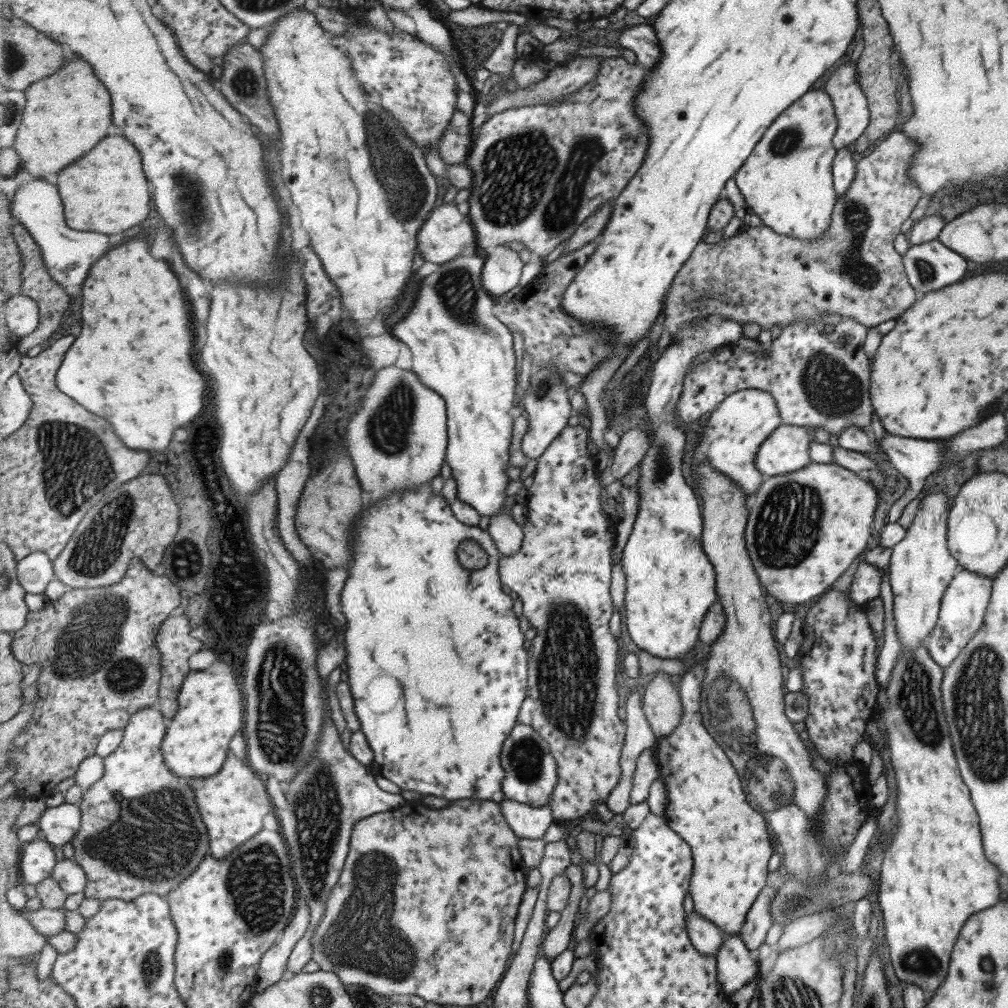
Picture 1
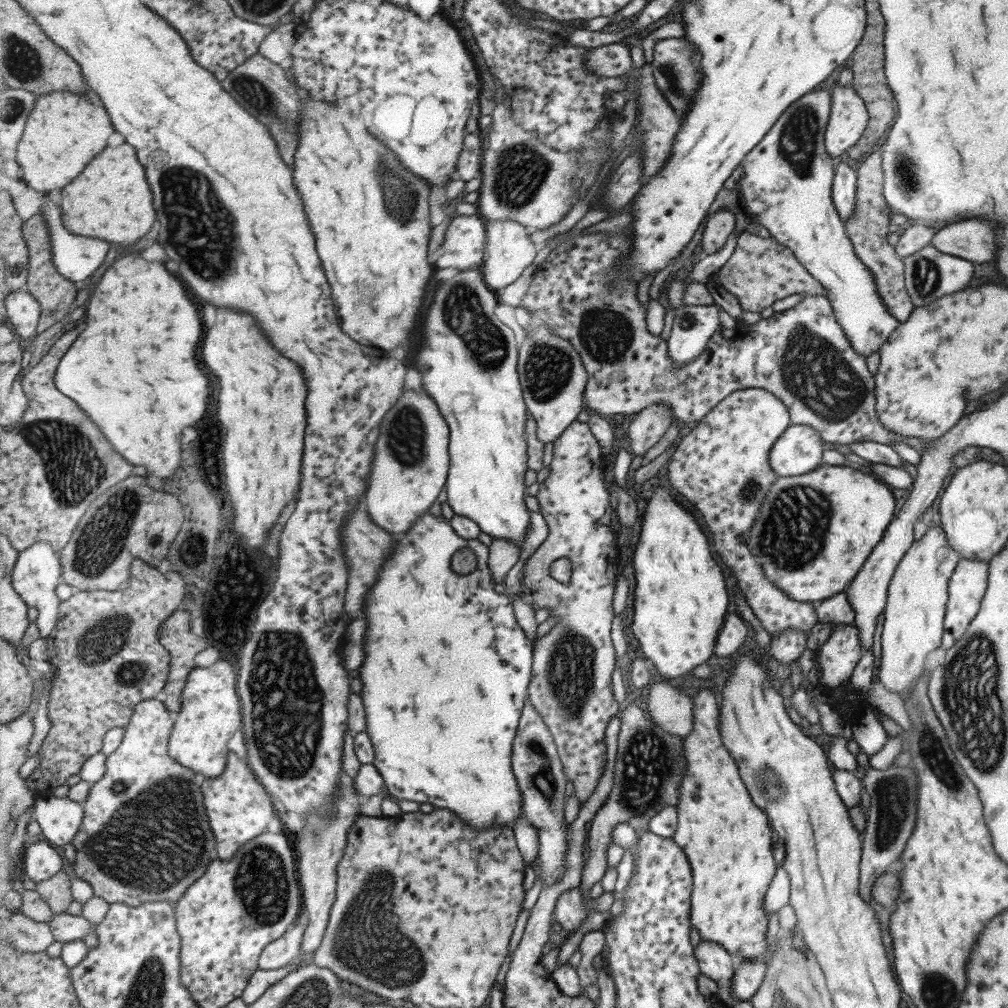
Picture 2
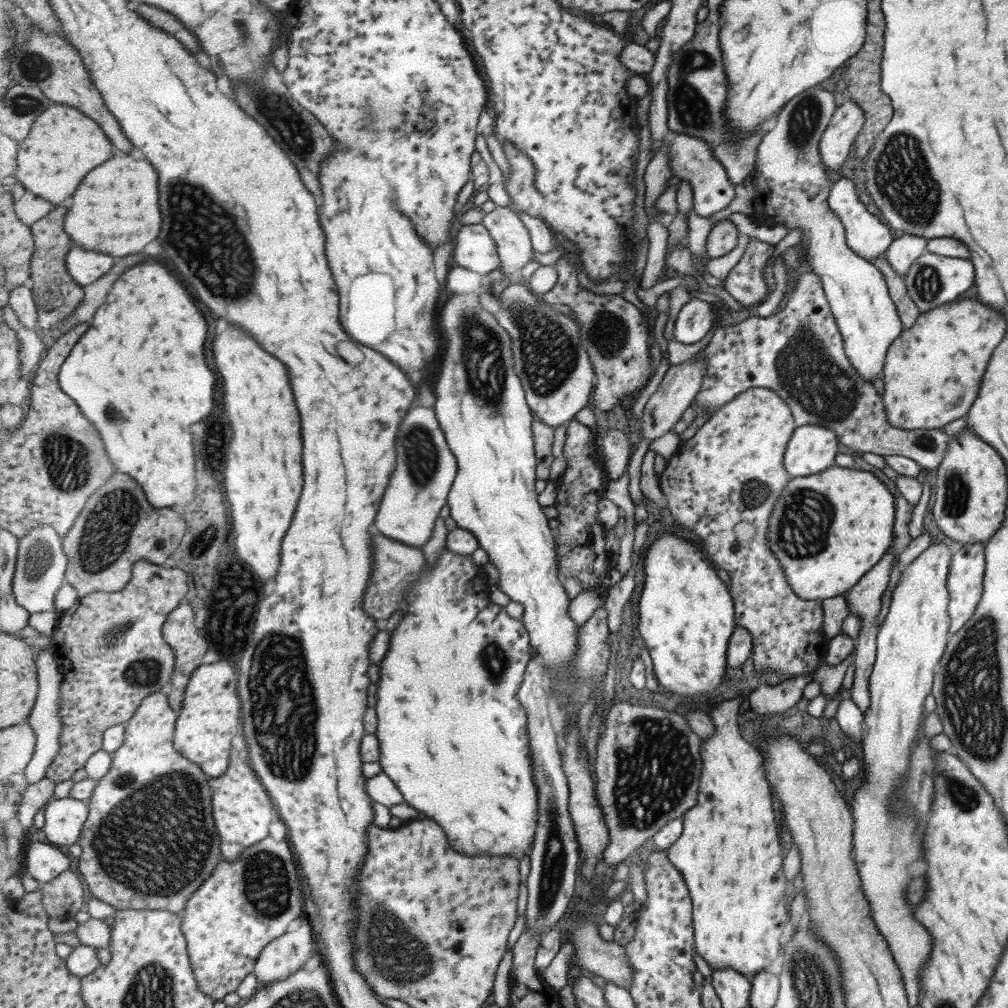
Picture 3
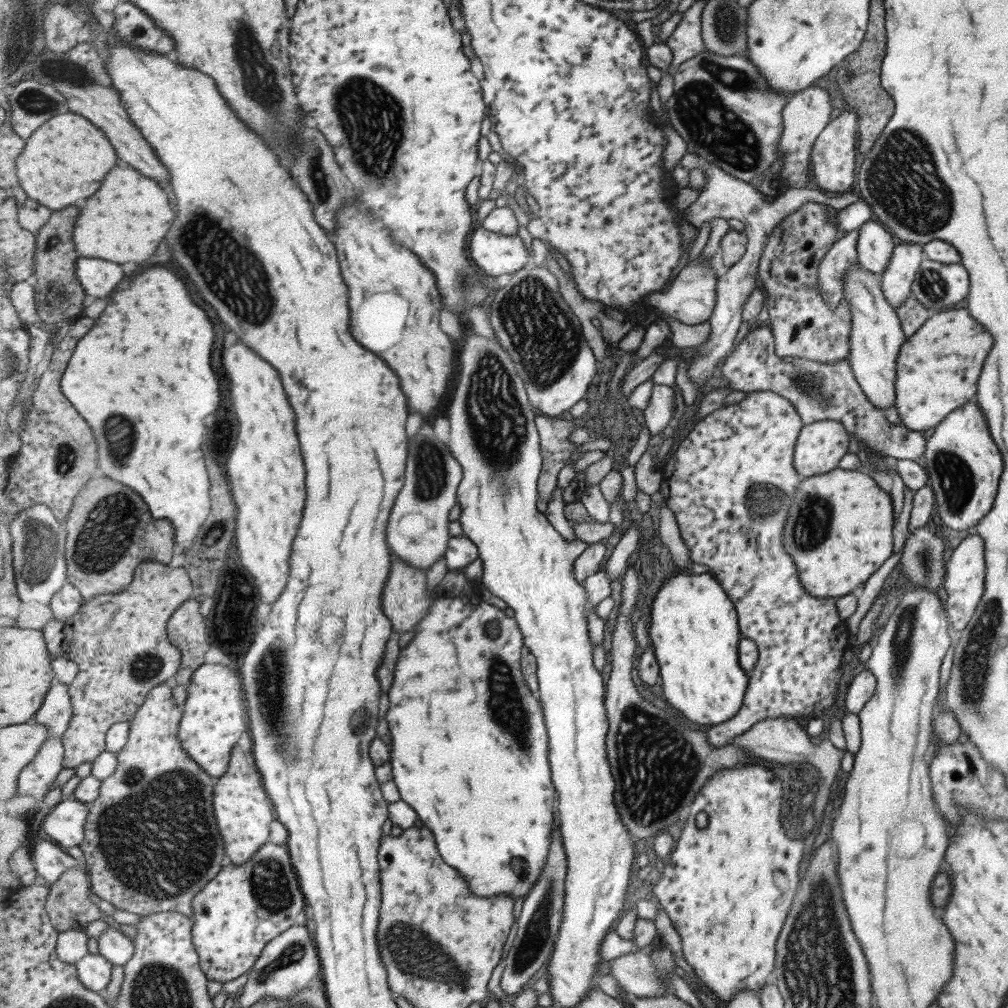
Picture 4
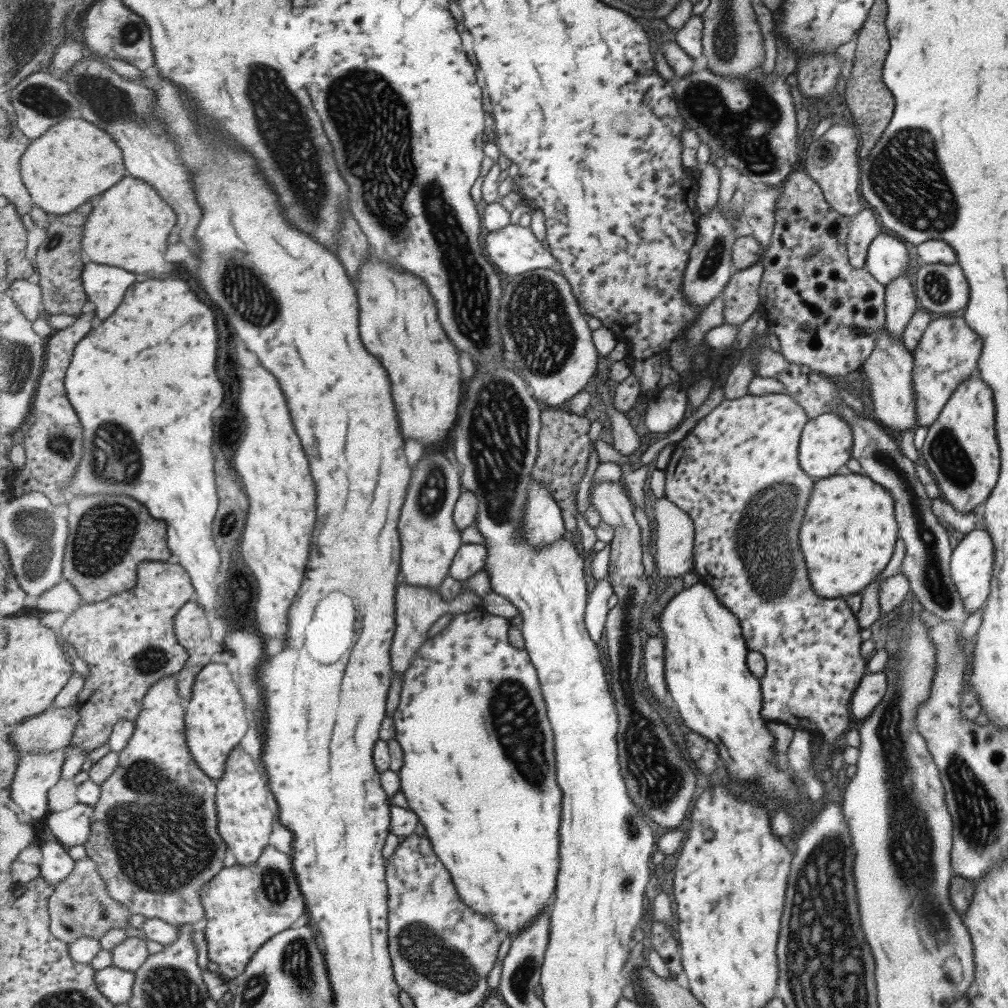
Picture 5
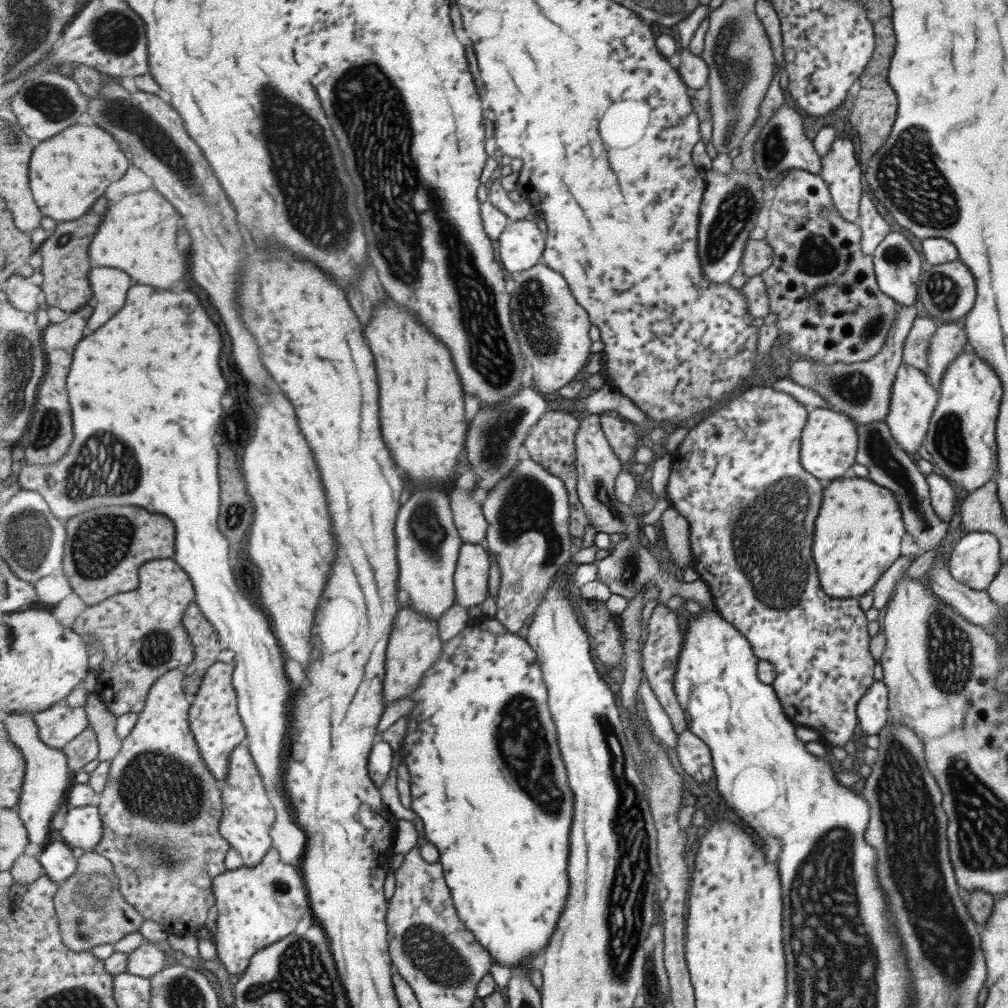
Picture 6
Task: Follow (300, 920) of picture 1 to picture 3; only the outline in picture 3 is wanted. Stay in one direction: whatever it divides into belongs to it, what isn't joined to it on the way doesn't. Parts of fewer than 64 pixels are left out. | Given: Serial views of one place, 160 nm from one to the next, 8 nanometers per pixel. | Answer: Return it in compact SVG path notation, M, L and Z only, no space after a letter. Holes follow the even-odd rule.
M309 924L276 938L263 950L254 975L266 986L283 982L301 972L313 952L313 930Z

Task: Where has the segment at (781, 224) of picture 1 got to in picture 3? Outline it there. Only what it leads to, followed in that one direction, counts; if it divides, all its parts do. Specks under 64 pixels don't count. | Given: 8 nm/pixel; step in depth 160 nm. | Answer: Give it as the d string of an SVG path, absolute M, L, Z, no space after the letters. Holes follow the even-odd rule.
M811 87L786 103L787 110L779 110L773 116L758 146L752 180L755 190L753 203L763 210L765 216L770 216L773 224L784 224L788 231L801 230L800 246L805 247L805 261L812 273L818 275L824 297L841 335L845 356L856 373L871 383L875 376L882 373L887 349L902 333L903 328L881 271L869 261L858 257L847 246L843 225L836 214L831 212L826 201L830 189L829 180L819 156L818 144L836 107L833 94Z

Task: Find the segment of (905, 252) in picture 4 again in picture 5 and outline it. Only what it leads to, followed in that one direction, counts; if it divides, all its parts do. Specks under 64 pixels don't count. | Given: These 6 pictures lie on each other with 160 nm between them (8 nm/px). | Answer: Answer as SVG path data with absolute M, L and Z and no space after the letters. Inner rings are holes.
M907 275L895 277L884 286L884 329L892 337L901 339L907 321L918 307Z

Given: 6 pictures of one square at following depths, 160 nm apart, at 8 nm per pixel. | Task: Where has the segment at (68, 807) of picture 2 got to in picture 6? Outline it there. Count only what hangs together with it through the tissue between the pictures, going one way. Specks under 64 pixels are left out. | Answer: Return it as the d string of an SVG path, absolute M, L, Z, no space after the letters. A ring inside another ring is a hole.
M97 804L74 807L69 811L65 826L60 830L63 840L85 852L93 850L103 838L104 824Z

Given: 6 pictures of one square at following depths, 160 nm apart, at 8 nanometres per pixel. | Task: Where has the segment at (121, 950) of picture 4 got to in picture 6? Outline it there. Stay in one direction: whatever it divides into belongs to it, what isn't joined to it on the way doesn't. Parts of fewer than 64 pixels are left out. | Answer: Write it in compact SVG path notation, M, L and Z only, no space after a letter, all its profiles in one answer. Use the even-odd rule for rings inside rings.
M145 942L135 952L129 954L129 973L151 979L169 966L167 954L155 943Z

